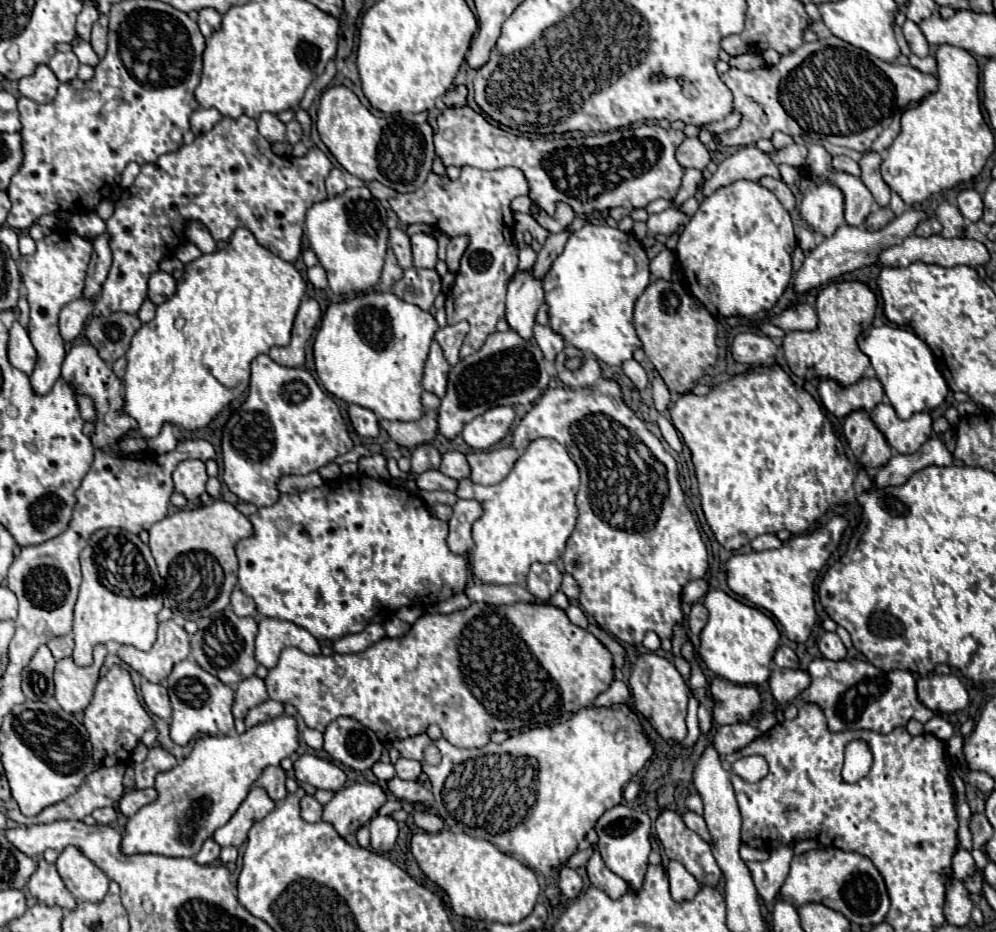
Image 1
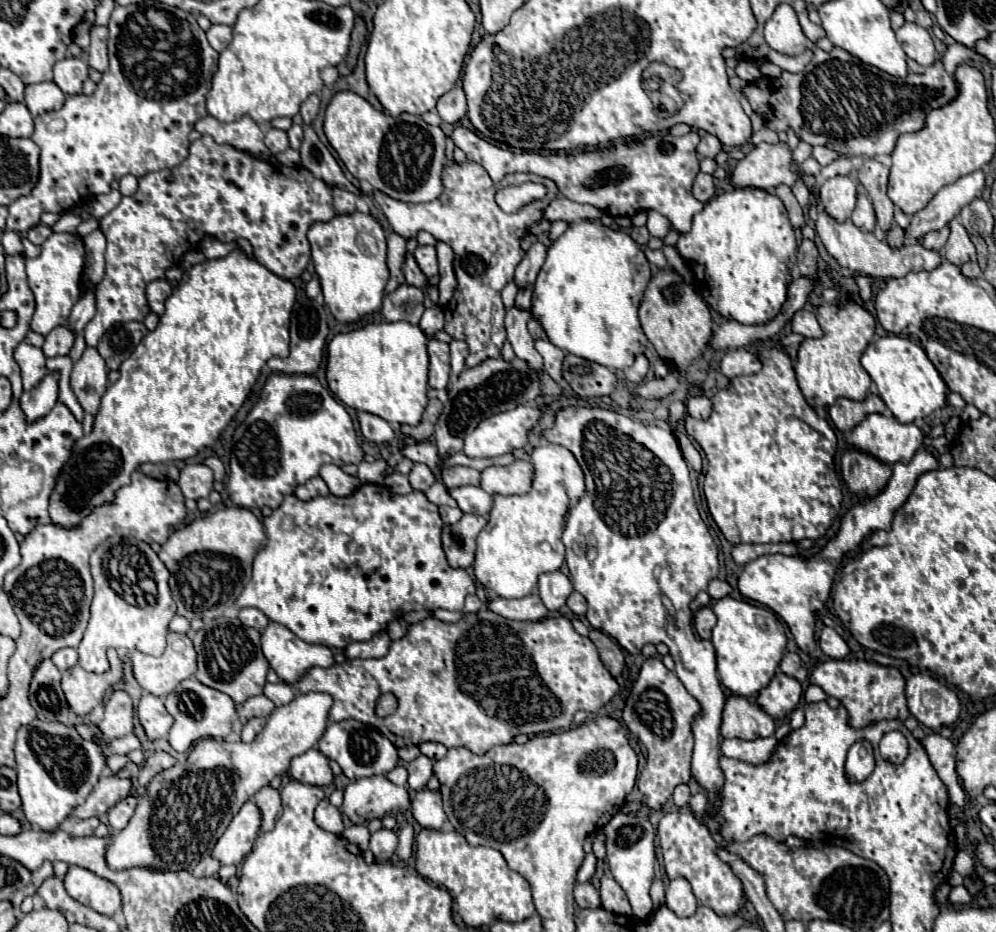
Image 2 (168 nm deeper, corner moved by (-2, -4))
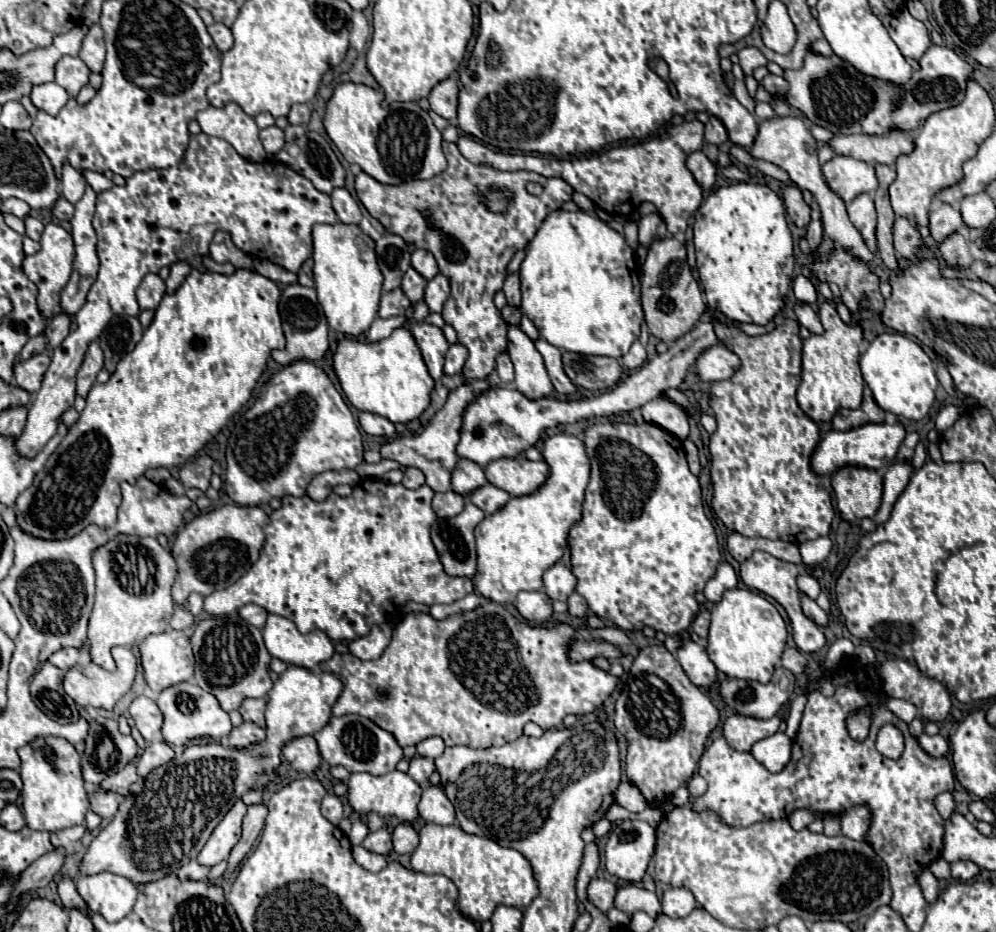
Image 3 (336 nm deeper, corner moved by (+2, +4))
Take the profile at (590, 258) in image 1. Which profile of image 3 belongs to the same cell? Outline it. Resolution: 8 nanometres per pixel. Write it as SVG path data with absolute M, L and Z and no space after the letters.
M585 211L549 213L527 245L527 255L521 263L519 277L523 295L521 309L535 323L541 337L545 337L551 345L581 355L605 355L619 359L639 337L643 311L639 299L635 253L627 245L623 233L611 229L601 219L591 217Z

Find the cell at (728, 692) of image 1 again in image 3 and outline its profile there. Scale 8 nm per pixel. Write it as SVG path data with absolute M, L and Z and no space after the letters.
M731 715L725 719L723 723L723 737L727 739L727 743L737 749L737 751L749 751L751 745L763 737L769 737L773 733L777 733L779 729L779 717L771 717L771 719L755 719L755 717L747 717L747 715Z

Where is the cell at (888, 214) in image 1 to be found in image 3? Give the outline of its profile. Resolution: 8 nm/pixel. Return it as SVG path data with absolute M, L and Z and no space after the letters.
M895 217L893 245L897 253L903 255L905 259L915 259L915 251L921 247L921 237L917 229L905 217Z

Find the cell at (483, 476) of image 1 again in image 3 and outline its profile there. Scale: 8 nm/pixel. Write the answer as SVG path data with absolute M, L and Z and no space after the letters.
M523 457L491 461L483 471L491 485L505 489L513 497L533 493L549 475L545 461L529 461Z

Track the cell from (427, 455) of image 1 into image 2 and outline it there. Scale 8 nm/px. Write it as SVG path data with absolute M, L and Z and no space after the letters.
M415 463L415 467L409 473L411 487L417 491L425 491L425 489L429 489L429 485L433 485L433 481L435 481L433 471L423 463Z

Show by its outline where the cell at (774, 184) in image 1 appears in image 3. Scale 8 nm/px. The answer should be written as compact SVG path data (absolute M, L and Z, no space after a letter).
M785 185L783 189L783 203L787 207L787 215L793 225L805 227L809 223L809 207L805 205L801 191L795 185Z

